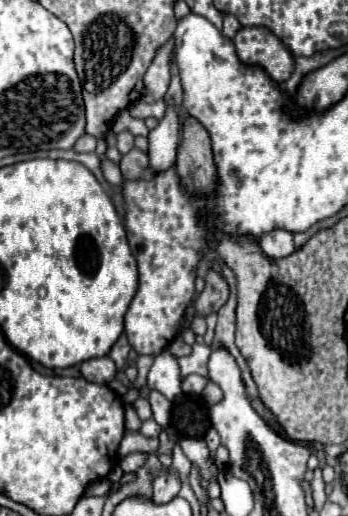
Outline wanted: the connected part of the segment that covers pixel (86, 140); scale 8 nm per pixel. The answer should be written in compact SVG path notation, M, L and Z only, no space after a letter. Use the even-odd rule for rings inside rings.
M84 134L84 136L80 136L80 140L76 142L76 146L74 146L74 150L76 152L92 152L96 148L96 138L94 136L90 136L90 134Z

